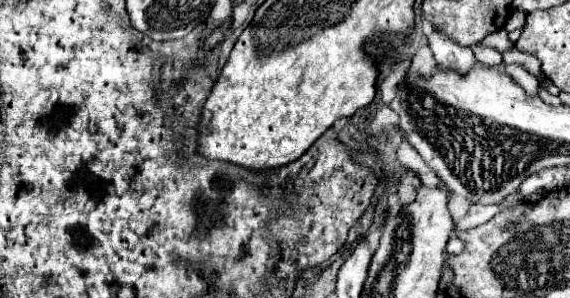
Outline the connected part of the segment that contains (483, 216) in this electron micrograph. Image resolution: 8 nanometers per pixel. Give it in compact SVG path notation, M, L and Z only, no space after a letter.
M474 204L474 206L470 206L468 214L466 214L460 222L456 222L456 228L454 228L454 230L468 230L468 228L472 228L472 226L484 224L486 220L494 218L494 214L498 214L498 210L502 210L502 208L500 208L500 204L498 204L498 206Z

